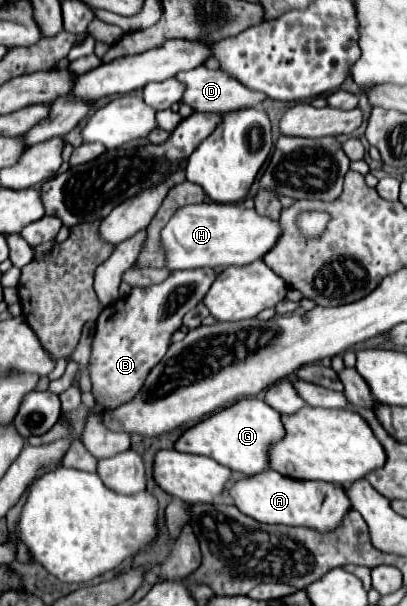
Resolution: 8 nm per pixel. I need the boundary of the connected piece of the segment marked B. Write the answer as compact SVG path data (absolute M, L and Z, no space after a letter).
M211 268L175 270L163 284L133 288L127 298L103 308L95 322L97 330L89 356L89 378L95 402L103 404L105 410L113 410L137 396L151 368L165 356L171 336L181 328L183 316L205 298L213 280L215 272Z

